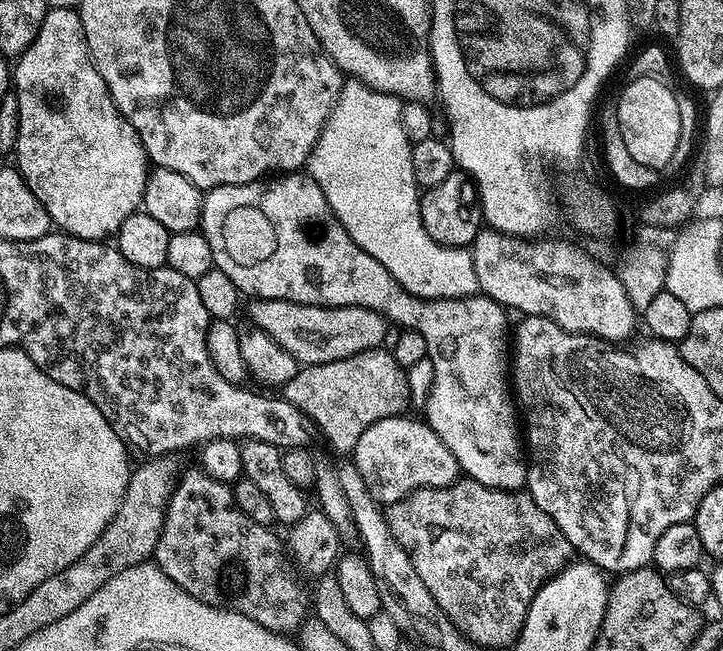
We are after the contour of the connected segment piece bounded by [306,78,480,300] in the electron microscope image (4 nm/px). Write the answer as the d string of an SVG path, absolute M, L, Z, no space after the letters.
M345 79L342 90L330 110L328 121L325 122L324 129L320 132L320 137L314 146L314 150L308 156L307 175L312 176L314 182L318 182L322 194L326 194L326 202L331 206L333 214L338 218L338 222L342 222L342 226L350 234L350 238L354 238L354 242L359 248L366 250L366 254L370 254L370 258L378 258L378 262L382 262L382 266L386 266L386 270L390 270L393 278L410 294L414 294L423 300L445 300L446 298L475 296L480 292L480 287L478 286L478 276L474 274L471 251L464 246L453 246L451 243L430 238L430 234L426 234L426 226L422 226L422 218L420 217L421 193L418 191L412 166L413 143L408 140L406 132L403 130L402 118L400 117L401 105L401 101L397 100L395 96L374 90L370 86L366 86L361 80Z

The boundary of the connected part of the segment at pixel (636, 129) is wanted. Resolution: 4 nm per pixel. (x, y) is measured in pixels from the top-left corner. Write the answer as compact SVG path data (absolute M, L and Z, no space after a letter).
M644 76L629 79L628 82L621 90L620 98L615 101L623 141L635 161L664 170L680 148L680 131L684 128L684 120L680 117L680 104L676 101L675 94L664 85L663 79Z

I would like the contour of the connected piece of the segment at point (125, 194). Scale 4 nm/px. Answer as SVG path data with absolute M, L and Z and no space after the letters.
M49 8L45 12L42 26L38 26L38 34L34 38L34 42L30 42L27 50L20 53L15 61L10 80L14 85L14 95L18 102L18 118L20 119L18 122L18 142L14 149L14 157L16 156L14 164L21 178L26 182L26 186L30 186L34 198L38 198L38 202L42 202L42 206L46 206L53 225L59 231L87 240L104 240L111 237L120 229L122 222L126 222L126 218L130 218L130 214L137 212L143 205L144 187L148 181L150 161L134 126L130 126L128 119L118 110L118 106L112 101L112 95L106 82L102 82L102 74L98 74L98 70L94 66L92 56L88 53L86 46L86 34L82 30L80 14L76 8Z

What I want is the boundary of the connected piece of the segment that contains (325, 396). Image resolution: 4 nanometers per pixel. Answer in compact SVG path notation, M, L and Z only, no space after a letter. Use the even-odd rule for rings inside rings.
M384 346L338 362L297 367L294 378L284 384L282 396L312 419L319 435L321 432L328 439L327 447L336 454L351 453L358 438L374 422L405 415L410 405L407 371Z

